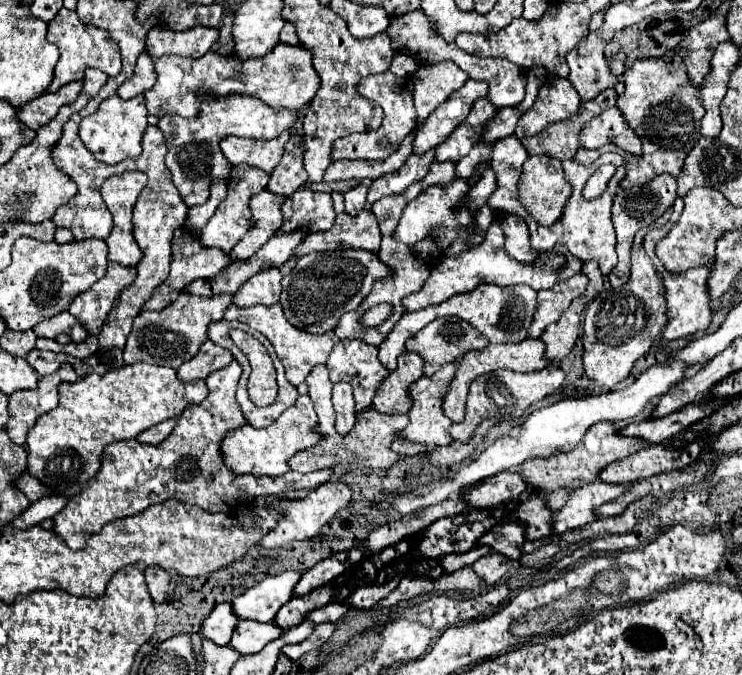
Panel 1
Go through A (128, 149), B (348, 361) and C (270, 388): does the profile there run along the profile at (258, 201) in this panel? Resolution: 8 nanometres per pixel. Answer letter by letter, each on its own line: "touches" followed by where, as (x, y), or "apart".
A: apart
B: apart
C: apart

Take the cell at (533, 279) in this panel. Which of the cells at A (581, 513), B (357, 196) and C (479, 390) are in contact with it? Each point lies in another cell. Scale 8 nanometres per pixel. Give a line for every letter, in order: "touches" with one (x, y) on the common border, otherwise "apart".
A: apart
B: apart
C: apart

